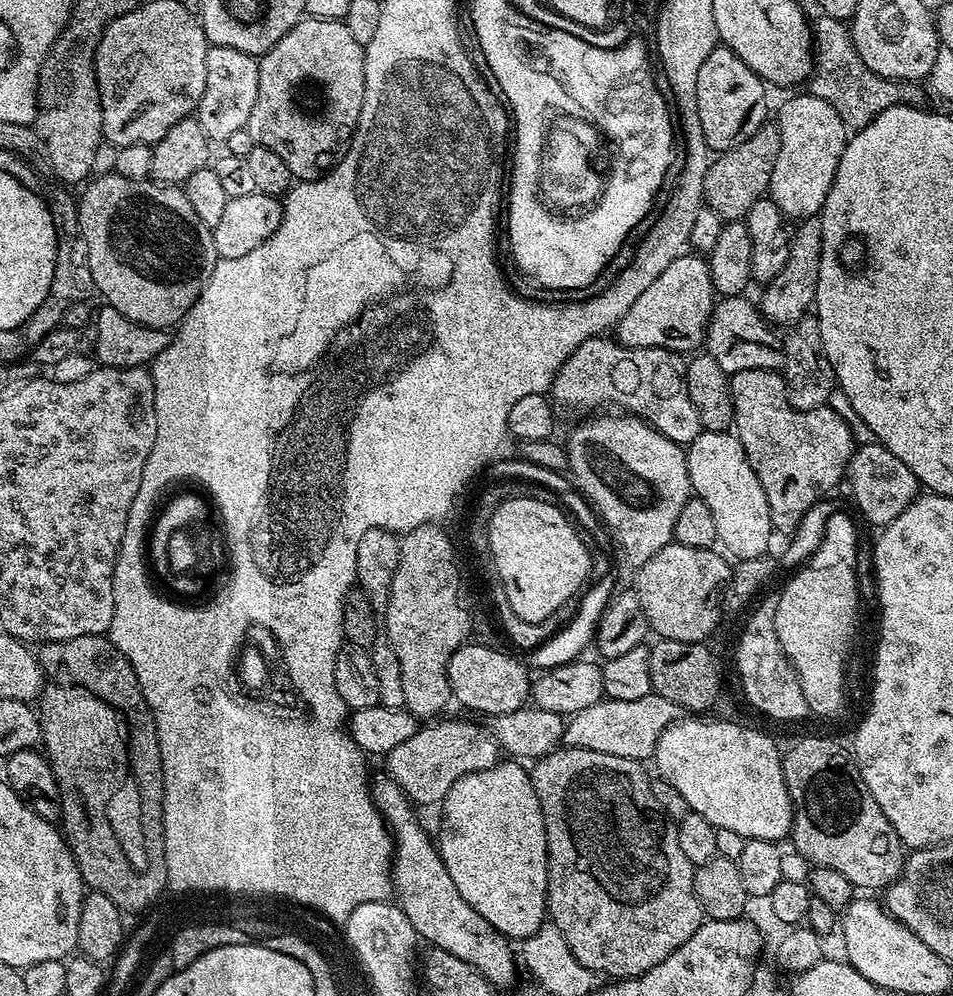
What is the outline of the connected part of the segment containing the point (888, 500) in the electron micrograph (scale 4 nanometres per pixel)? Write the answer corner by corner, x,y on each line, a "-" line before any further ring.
879,442
859,445
853,451
852,461
848,464
846,473
846,484
852,487
852,496
856,499
861,514
870,523
877,524
877,526
894,522
894,518
898,518
898,514
902,514
902,510
906,510
906,506
910,506
918,495
918,481
910,470
910,466
906,466
906,462
902,462
902,458
894,458
894,454
890,454
890,450
886,450
884,445

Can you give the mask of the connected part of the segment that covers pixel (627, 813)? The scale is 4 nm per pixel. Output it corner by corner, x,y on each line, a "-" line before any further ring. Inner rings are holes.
567,746
540,757
530,768
546,826
547,919
566,938
574,958
604,978
646,974
662,958
670,958
706,919
696,897
694,865
682,854
675,823
658,806
644,768
639,760

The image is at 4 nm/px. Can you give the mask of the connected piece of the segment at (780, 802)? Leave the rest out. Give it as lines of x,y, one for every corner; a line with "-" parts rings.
681,718
668,727
658,738
656,743
656,755
654,757
654,765
659,775
666,782
670,782
670,786
674,786
674,790
678,790
678,794
682,794
682,798
686,798
689,809
698,814
702,814
702,818
706,818
706,822
710,822
716,829
725,828
726,830
734,830
737,834
742,834
750,840
770,840
780,842
791,833
792,830
792,799
788,793
788,787
784,781
784,762
782,759
781,749
776,749
776,744
764,732
759,732
756,728
747,728
744,724
735,724
732,720
704,720
708,718

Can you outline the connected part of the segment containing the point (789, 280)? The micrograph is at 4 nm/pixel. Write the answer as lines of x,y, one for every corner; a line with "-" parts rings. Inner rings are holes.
818,218
799,221
792,232
790,258
786,258
786,266
778,270
778,274
769,284
763,285
764,292
758,299
761,315
773,325
797,324
803,316
809,315
816,303
816,287
818,286
818,266
822,262
822,222

